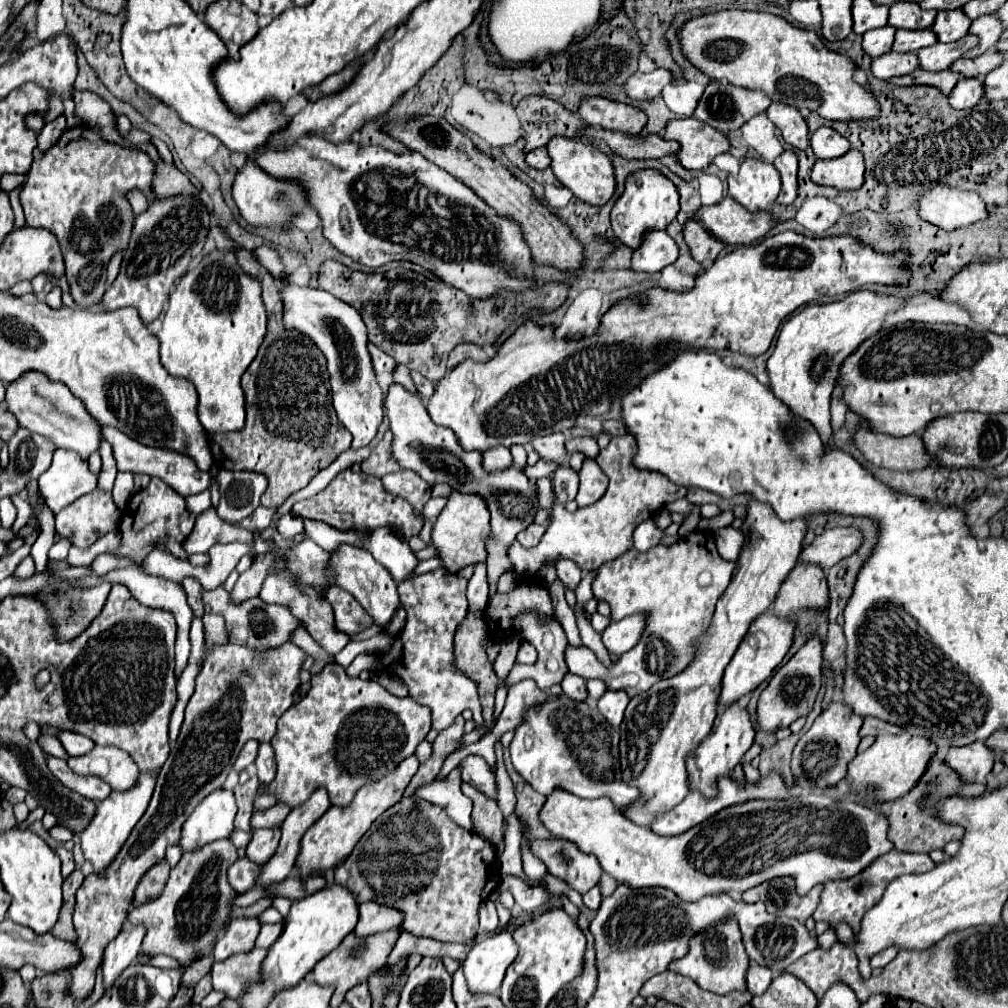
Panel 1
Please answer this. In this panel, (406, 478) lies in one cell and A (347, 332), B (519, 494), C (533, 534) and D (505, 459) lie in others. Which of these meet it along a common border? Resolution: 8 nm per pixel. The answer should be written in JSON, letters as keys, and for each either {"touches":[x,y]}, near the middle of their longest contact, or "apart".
{"A":"apart","B":{"touches":[418,475]},"C":"apart","D":"apart"}

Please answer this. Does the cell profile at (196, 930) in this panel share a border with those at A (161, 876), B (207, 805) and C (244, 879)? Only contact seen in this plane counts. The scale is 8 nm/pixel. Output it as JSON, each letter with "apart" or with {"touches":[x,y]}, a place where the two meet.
{"A":{"touches":[158,893]},"B":{"touches":[206,844]},"C":{"touches":[226,877]}}

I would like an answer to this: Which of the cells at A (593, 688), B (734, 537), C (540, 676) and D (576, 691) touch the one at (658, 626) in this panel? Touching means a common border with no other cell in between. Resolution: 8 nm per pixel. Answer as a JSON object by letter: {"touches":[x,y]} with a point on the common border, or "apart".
{"A":{"touches":[599,679]},"B":{"touches":[718,551]},"C":{"touches":[565,660]},"D":{"touches":[577,675]}}

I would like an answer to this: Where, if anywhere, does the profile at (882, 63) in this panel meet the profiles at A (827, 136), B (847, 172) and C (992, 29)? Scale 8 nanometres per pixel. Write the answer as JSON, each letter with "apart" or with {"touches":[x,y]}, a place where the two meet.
{"A":"apart","B":"apart","C":"apart"}

